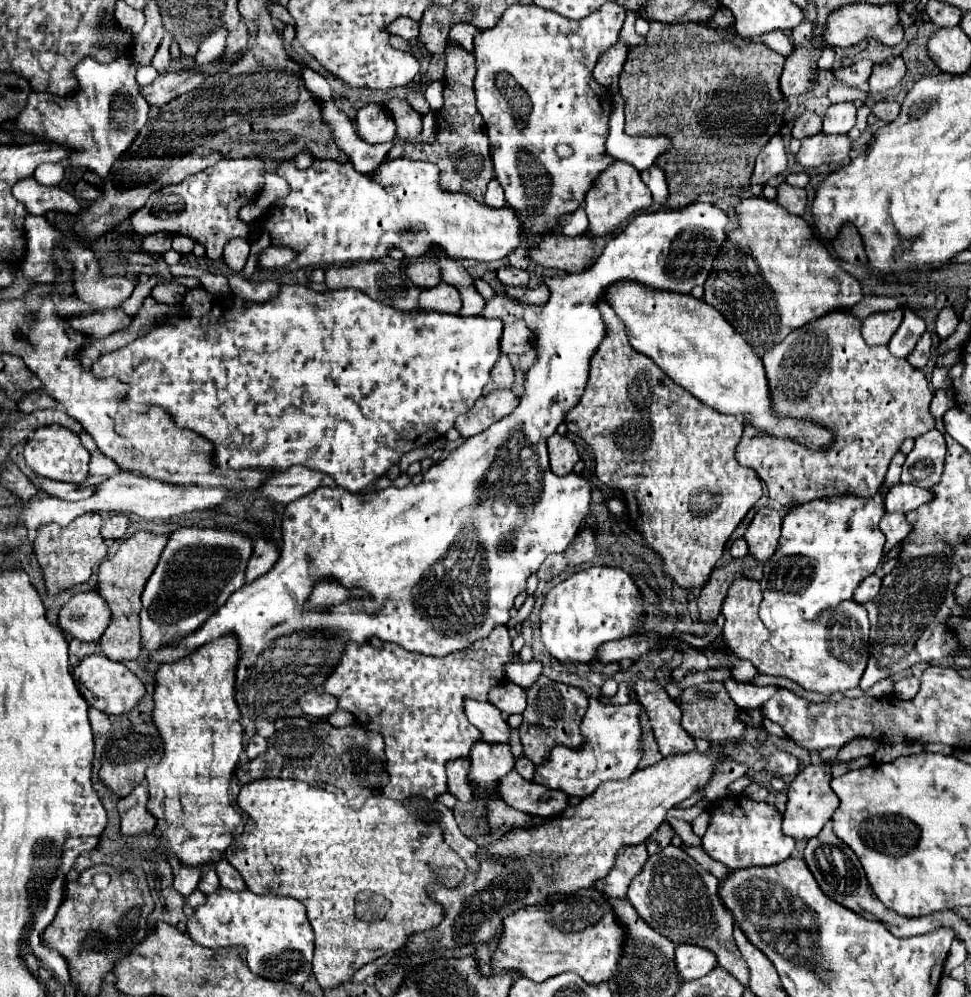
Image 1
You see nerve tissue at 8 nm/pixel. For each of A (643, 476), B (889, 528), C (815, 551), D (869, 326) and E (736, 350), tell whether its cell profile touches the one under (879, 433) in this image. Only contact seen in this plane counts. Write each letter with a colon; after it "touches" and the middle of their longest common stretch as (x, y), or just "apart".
A: touches (747, 466)
B: apart
C: touches (815, 498)
D: touches (865, 341)
E: touches (789, 416)

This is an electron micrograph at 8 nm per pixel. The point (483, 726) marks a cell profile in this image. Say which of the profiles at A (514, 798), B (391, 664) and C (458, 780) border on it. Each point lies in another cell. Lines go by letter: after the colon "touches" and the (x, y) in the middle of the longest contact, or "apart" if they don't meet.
A: apart
B: touches (467, 717)
C: apart

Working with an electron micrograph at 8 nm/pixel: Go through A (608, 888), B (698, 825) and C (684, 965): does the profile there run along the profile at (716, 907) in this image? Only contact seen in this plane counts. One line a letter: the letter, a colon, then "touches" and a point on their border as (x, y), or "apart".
A: touches (629, 884)
B: apart
C: touches (702, 947)

